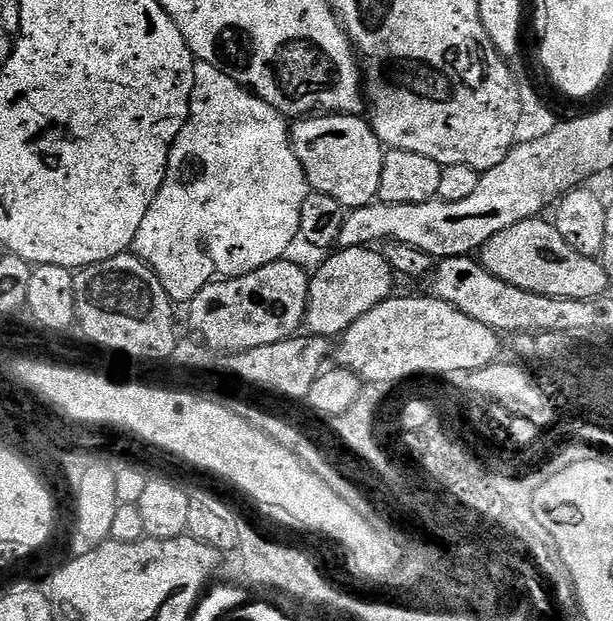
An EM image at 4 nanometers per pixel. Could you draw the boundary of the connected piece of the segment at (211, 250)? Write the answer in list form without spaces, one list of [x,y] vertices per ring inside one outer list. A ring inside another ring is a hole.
[[[198,61],[194,67],[194,90],[190,100],[190,114],[180,135],[176,135],[173,147],[170,148],[166,178],[156,199],[152,199],[152,207],[148,207],[148,215],[144,215],[144,223],[140,223],[140,231],[136,231],[132,252],[148,267],[152,267],[152,271],[160,279],[164,291],[168,291],[171,301],[189,303],[204,286],[210,285],[216,280],[243,277],[268,263],[283,260],[289,254],[286,252],[293,247],[294,241],[299,240],[300,210],[304,208],[304,199],[310,192],[312,190],[306,178],[306,172],[300,159],[296,159],[296,151],[290,142],[290,125],[287,118],[277,113],[268,103],[264,103],[264,99],[260,99],[255,93],[250,92],[245,85],[236,84],[224,70]]]

